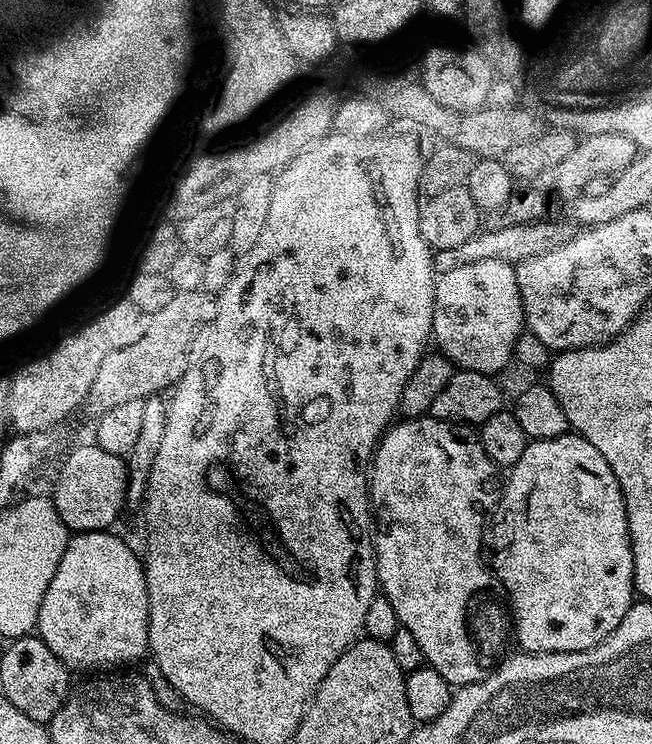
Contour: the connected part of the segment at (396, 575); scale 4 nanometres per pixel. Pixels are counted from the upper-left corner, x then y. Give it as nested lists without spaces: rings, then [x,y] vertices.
[[[404,418],[401,421],[401,424],[393,423],[381,437],[370,465],[370,504],[374,509],[376,578],[382,589],[382,595],[388,599],[390,606],[394,606],[394,614],[398,614],[400,627],[410,630],[418,646],[422,646],[427,667],[437,671],[451,686],[477,684],[480,681],[480,668],[476,665],[476,656],[472,656],[472,644],[468,644],[468,635],[464,633],[464,600],[468,600],[468,592],[472,592],[472,588],[480,588],[480,584],[484,584],[490,575],[489,569],[484,569],[484,564],[480,561],[480,543],[484,540],[484,511],[494,507],[495,504],[497,507],[502,500],[502,476],[481,446],[479,439],[467,440],[466,437],[459,436],[443,419]]]

